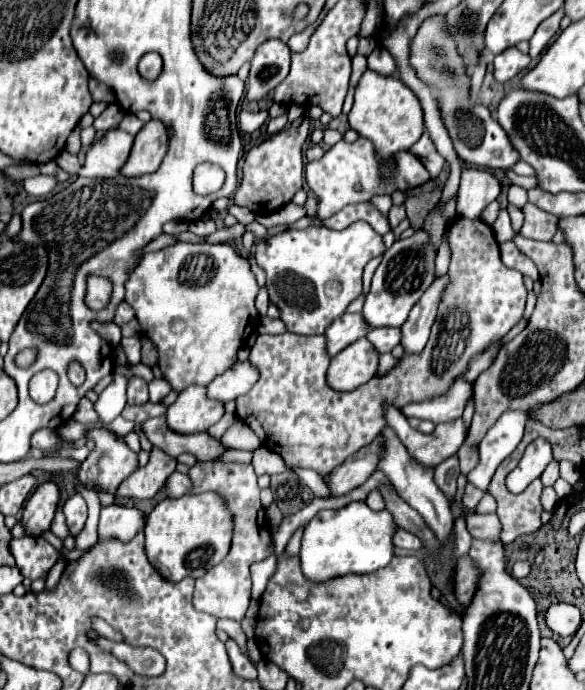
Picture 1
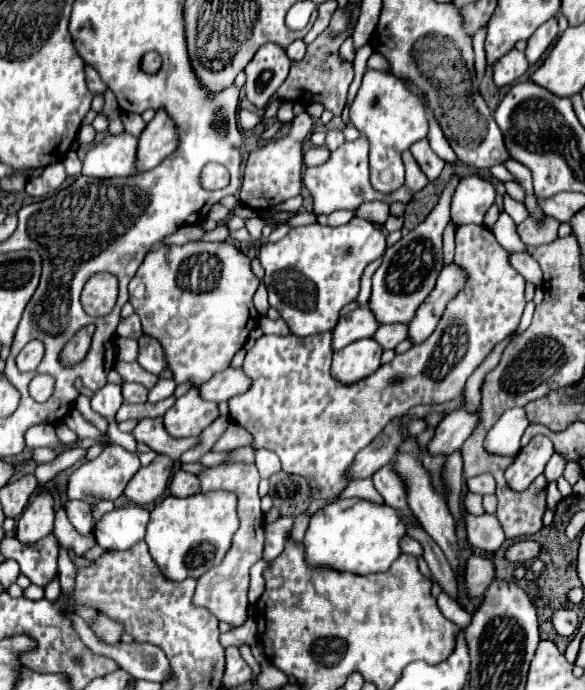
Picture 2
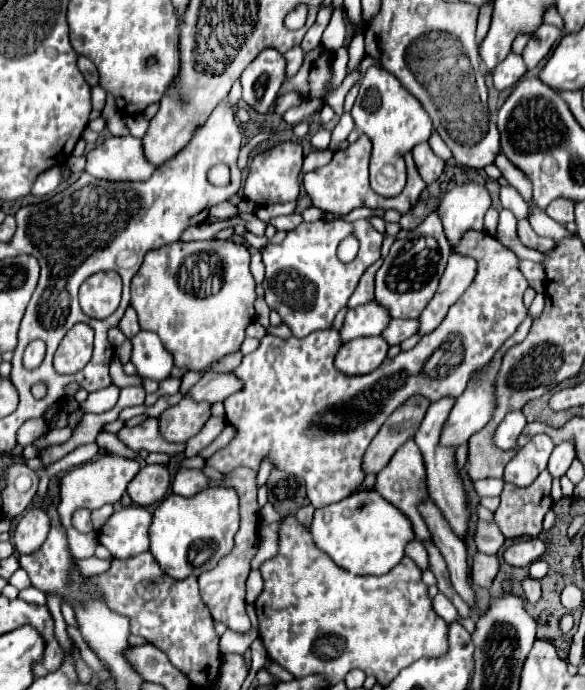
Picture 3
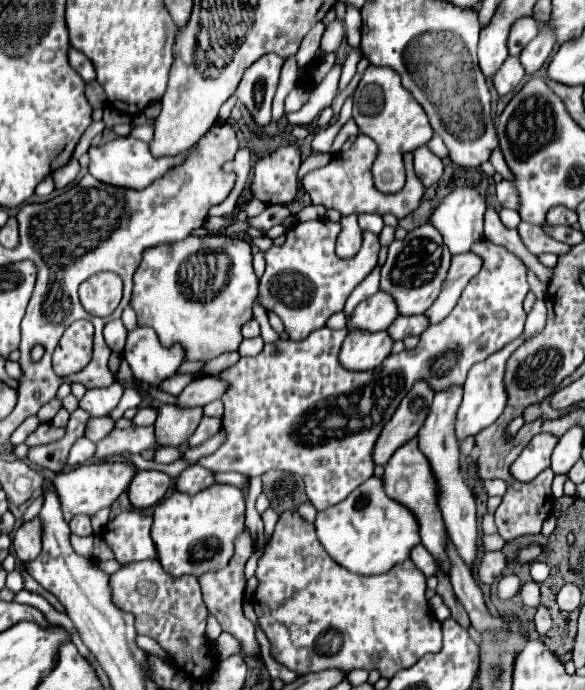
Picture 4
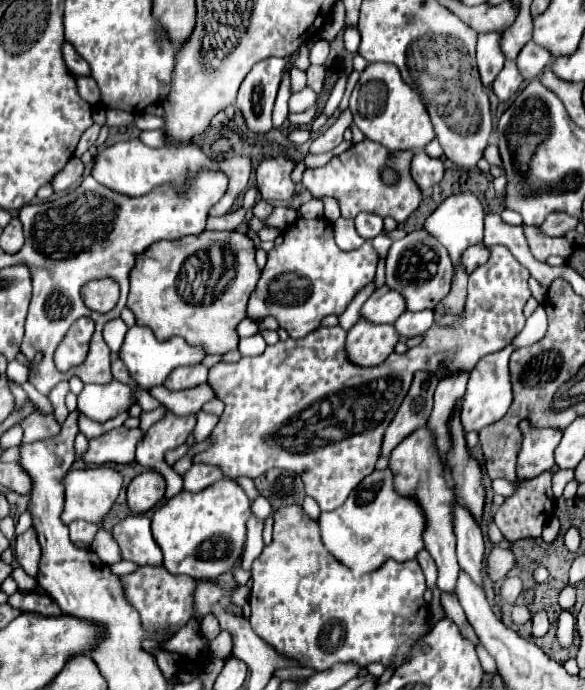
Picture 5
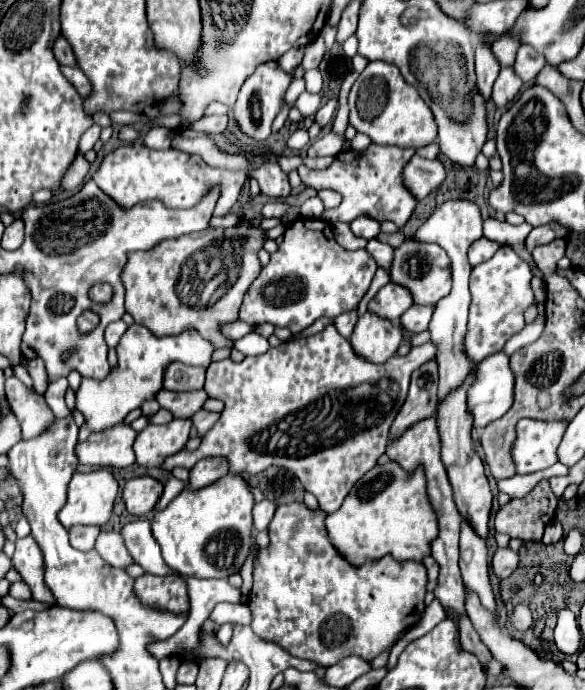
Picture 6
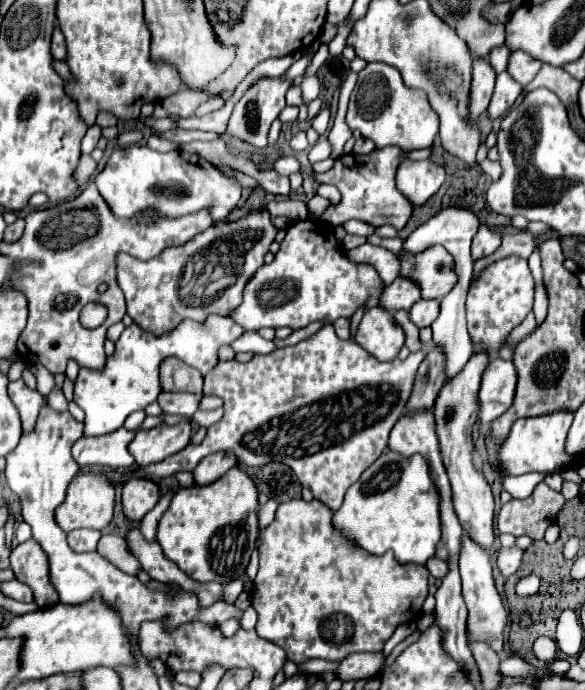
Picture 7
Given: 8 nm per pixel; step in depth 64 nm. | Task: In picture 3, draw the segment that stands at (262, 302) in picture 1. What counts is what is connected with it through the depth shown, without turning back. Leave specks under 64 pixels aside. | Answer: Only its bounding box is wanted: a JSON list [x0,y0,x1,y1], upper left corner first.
[250,248,265,297]

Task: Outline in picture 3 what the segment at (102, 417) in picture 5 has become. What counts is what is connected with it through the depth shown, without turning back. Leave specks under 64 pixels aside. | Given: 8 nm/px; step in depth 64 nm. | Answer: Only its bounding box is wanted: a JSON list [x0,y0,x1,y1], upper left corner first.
[80,386,120,414]

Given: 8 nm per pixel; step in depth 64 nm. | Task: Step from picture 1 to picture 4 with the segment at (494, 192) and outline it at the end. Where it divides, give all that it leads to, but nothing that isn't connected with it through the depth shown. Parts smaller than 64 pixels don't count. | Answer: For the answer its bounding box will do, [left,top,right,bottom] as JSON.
[430,188,486,254]

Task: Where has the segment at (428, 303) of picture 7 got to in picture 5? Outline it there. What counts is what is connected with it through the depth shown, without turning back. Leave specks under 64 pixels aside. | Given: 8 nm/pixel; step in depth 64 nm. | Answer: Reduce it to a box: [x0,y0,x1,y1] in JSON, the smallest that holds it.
[396,310,434,338]

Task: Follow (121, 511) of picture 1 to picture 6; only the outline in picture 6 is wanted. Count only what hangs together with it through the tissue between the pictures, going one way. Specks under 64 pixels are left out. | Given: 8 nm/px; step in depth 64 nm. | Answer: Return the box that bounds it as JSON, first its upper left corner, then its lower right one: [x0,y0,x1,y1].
[120,520,178,576]

